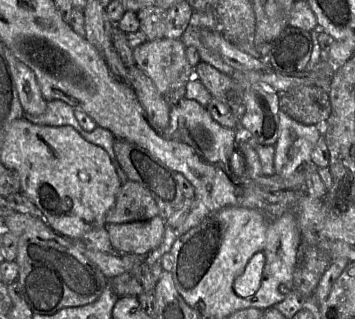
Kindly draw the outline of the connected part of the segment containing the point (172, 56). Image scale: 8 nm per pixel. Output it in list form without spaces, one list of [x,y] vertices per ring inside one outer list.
[[[161,38],[147,40],[133,49],[135,65],[154,83],[161,95],[193,78],[194,69],[189,65],[186,46],[180,39]]]

